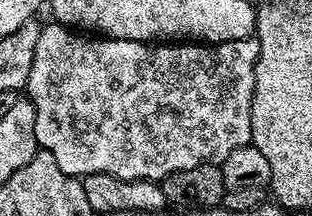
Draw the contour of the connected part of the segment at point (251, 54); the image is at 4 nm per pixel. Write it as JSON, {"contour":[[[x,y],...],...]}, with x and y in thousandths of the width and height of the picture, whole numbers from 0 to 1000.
{"contour":[[[160,102],[151,130],[119,134],[112,176],[112,259],[103,269],[99,343],[87,366],[80,421],[90,454],[106,472],[115,509],[115,639],[122,644],[125,690],[138,704],[160,704],[167,731],[205,787],[205,806],[272,824],[282,815],[365,815],[378,833],[423,833],[433,843],[516,843],[538,806],[564,787],[615,787],[619,778],[651,773],[699,704],[699,667],[737,676],[753,662],[750,625],[763,611],[763,588],[785,579],[795,556],[792,523],[801,514],[801,463],[814,444],[814,296],[827,282],[827,208],[811,181],[734,185],[715,204],[663,204],[657,194],[458,194],[452,185],[356,185],[349,176],[288,176],[301,185],[272,185],[272,162],[240,157],[221,125],[202,120],[183,102]]]}

